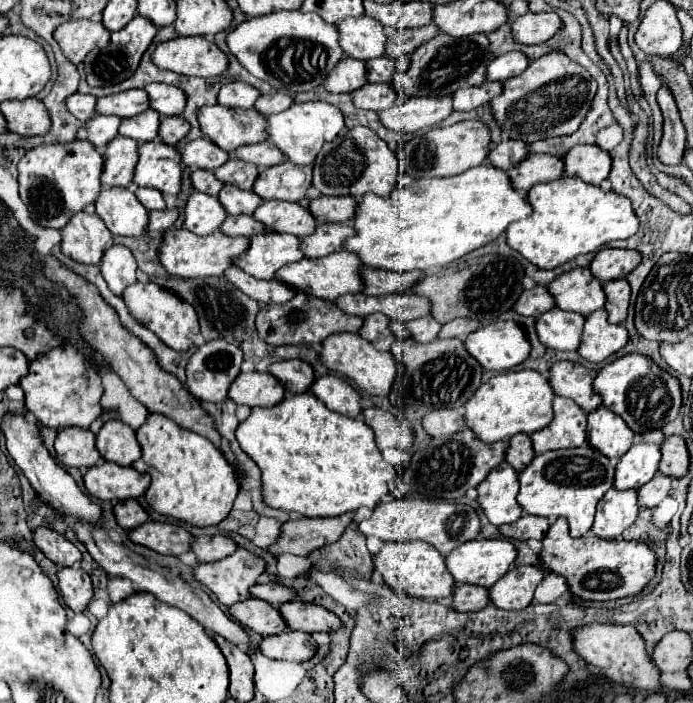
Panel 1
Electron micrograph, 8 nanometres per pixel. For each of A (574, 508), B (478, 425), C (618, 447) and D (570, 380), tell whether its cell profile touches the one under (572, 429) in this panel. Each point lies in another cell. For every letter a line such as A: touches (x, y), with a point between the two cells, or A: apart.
A: touches (560, 448)
B: touches (550, 420)
C: touches (586, 427)
D: touches (573, 402)

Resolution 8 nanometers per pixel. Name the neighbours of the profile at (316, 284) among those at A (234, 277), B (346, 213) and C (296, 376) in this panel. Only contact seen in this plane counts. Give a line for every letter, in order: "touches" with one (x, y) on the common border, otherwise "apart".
A: touches (285, 284)
B: apart
C: apart

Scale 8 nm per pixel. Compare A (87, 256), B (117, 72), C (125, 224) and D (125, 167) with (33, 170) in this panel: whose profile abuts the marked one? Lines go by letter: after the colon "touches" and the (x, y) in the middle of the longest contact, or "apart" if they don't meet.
A: touches (71, 217)
B: apart
C: touches (98, 195)
D: touches (101, 169)

